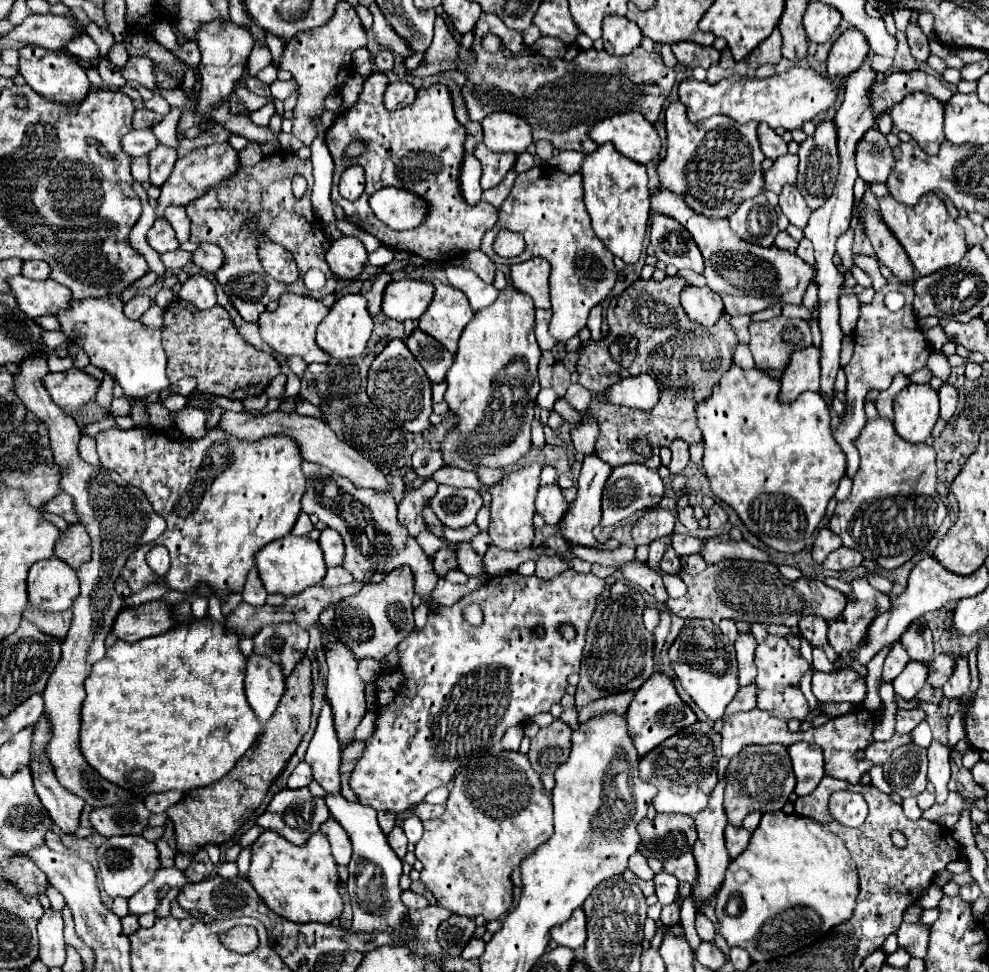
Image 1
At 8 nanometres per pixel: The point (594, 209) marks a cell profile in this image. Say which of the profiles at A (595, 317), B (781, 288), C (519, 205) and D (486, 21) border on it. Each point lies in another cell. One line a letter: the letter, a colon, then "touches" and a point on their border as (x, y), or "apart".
A: apart
B: touches (650, 201)
C: touches (590, 218)
D: touches (592, 151)

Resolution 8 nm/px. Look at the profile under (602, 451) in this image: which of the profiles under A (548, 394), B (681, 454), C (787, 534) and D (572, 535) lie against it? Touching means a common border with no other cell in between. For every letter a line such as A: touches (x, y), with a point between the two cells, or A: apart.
A: apart
B: touches (681, 439)
C: touches (704, 399)
D: touches (603, 460)

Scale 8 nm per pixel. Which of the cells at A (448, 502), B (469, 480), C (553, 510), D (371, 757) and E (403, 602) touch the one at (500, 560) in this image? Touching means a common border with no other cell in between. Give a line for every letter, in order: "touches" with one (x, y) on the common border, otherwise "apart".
A: apart
B: apart
C: apart
D: touches (502, 573)
E: apart

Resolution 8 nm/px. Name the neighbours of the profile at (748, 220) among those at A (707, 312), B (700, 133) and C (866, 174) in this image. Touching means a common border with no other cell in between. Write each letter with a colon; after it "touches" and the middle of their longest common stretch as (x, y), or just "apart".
A: apart
B: touches (743, 202)
C: apart

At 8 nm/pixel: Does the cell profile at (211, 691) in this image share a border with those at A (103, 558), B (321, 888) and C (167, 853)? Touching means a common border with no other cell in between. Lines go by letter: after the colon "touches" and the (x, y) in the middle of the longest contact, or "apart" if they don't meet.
A: touches (79, 732)
B: apart
C: apart

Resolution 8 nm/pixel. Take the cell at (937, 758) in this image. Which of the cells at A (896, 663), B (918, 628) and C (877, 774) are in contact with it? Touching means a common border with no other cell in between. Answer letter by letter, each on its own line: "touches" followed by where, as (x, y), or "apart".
A: apart
B: apart
C: apart

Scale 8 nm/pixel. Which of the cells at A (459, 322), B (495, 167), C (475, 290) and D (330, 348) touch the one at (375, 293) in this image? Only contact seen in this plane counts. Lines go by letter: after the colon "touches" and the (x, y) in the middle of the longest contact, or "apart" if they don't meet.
A: apart
B: apart
C: apart
D: touches (366, 304)

